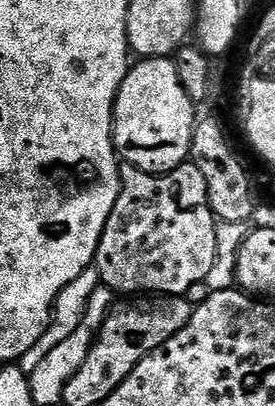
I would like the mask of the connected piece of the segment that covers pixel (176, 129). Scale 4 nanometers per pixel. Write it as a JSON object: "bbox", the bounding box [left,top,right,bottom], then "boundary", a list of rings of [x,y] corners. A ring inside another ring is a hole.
{"bbox":[113,58,197,174],"boundary":[[[145,58],[130,67],[115,98],[113,137],[118,157],[147,174],[168,174],[188,161],[197,121],[196,103],[181,88],[171,58]]]}

